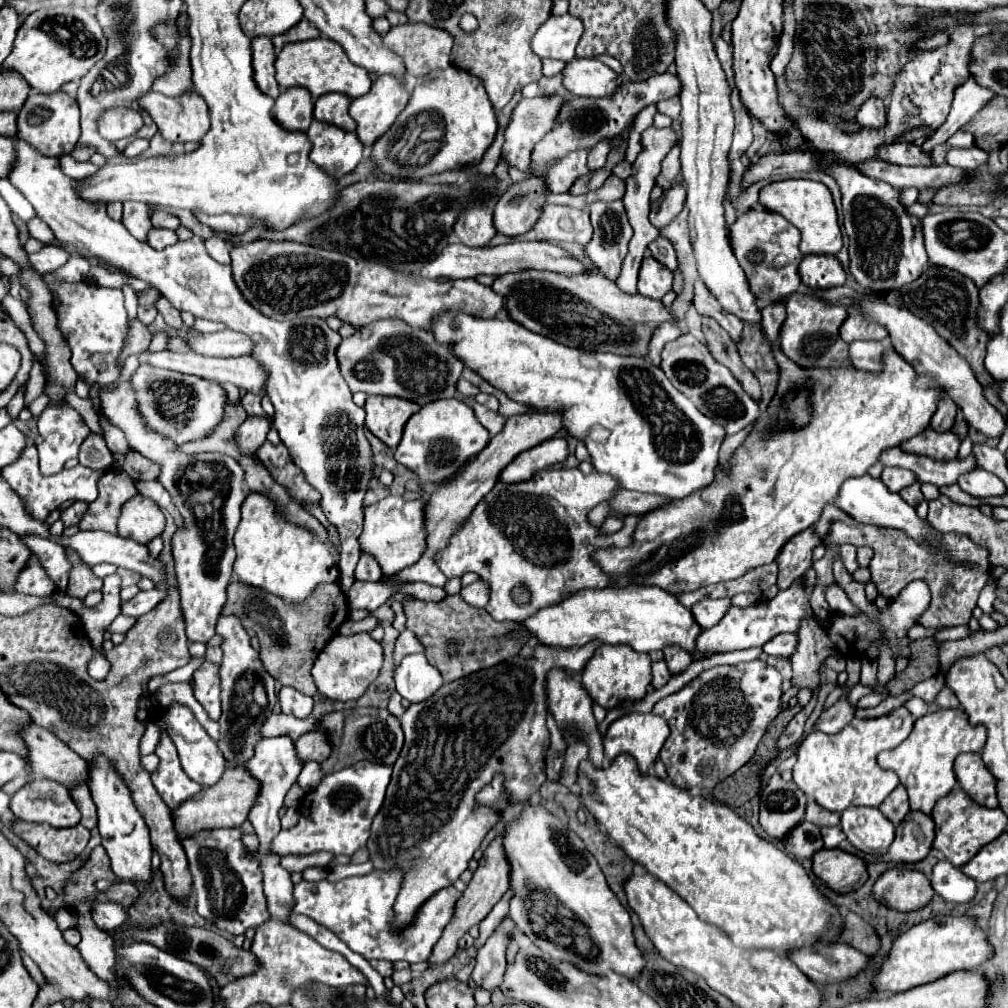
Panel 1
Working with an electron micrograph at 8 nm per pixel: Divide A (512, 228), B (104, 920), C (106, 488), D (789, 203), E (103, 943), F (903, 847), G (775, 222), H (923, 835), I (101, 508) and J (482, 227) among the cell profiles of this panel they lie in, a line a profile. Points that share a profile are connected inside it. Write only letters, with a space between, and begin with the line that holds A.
A
B
C I
D
E
F H
G
J

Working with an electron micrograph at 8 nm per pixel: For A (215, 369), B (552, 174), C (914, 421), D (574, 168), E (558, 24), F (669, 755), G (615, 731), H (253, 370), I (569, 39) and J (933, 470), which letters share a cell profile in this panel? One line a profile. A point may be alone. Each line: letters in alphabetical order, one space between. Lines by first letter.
A H
B D
C
E I
F
G
J

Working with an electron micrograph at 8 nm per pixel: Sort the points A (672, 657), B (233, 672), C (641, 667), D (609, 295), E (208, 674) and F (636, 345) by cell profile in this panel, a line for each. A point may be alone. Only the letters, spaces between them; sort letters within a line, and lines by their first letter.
A
B
C
D F
E

